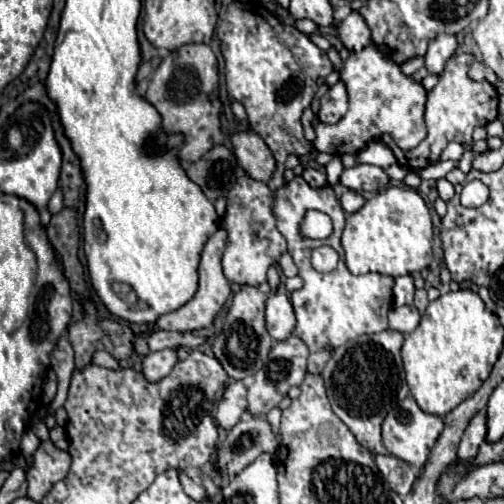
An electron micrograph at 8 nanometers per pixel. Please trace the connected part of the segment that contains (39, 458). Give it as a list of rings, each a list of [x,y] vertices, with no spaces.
[[[53,442],[41,444],[37,452],[33,454],[31,466],[27,470],[27,482],[29,482],[29,492],[27,496],[35,502],[41,502],[41,498],[59,482],[67,476],[71,466],[71,456],[69,452],[63,452],[53,446]]]

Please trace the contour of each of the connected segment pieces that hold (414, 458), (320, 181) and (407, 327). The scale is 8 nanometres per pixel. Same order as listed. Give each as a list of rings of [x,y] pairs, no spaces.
[[[407,396],[399,406],[395,406],[387,414],[387,418],[383,422],[383,446],[395,458],[399,458],[399,460],[423,470],[427,460],[429,460],[429,452],[435,446],[435,440],[441,436],[441,432],[443,432],[443,418],[423,412],[415,404],[415,398]]]
[[[305,168],[303,170],[303,174],[301,174],[311,186],[315,186],[315,188],[321,188],[321,186],[325,186],[327,184],[327,174],[323,172],[323,170],[315,170],[315,168]]]
[[[397,306],[397,308],[391,308],[389,312],[389,328],[403,334],[413,332],[419,326],[419,320],[421,320],[421,314],[415,306]]]

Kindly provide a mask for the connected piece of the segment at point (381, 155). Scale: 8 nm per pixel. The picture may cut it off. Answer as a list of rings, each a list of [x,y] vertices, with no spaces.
[[[371,140],[367,144],[367,148],[357,152],[357,162],[359,164],[373,164],[373,166],[379,166],[385,170],[391,164],[395,164],[395,156],[381,140]]]

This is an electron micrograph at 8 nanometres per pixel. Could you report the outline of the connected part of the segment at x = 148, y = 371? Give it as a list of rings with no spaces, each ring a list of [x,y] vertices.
[[[159,350],[159,352],[151,352],[143,358],[143,376],[147,378],[147,382],[159,382],[161,378],[165,378],[173,366],[177,364],[177,356],[175,350]]]

